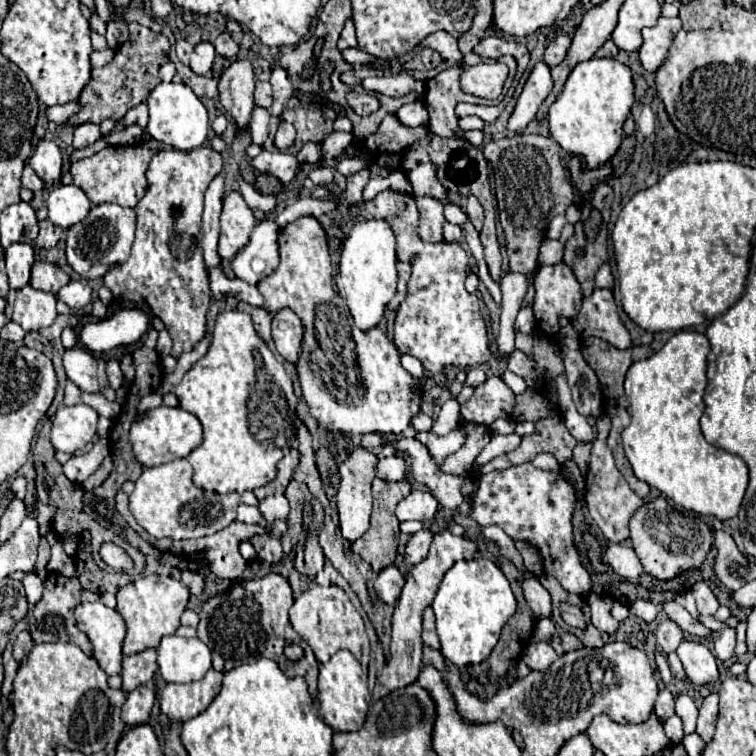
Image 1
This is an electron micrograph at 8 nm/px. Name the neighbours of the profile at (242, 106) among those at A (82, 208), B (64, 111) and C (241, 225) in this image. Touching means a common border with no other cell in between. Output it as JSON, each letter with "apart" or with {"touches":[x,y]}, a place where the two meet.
{"A":"apart","B":"apart","C":"apart"}

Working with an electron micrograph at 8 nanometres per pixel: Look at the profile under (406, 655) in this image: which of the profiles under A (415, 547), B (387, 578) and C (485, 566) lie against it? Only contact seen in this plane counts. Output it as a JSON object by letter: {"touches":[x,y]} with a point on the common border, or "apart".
{"A":{"touches":[427,553]},"B":{"touches":[401,589]},"C":{"touches":[446,572]}}

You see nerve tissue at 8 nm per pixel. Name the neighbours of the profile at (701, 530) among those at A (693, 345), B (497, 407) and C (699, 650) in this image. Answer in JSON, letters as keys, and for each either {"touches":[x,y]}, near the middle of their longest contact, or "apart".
{"A":{"touches":[680,507]},"B":"apart","C":"apart"}

